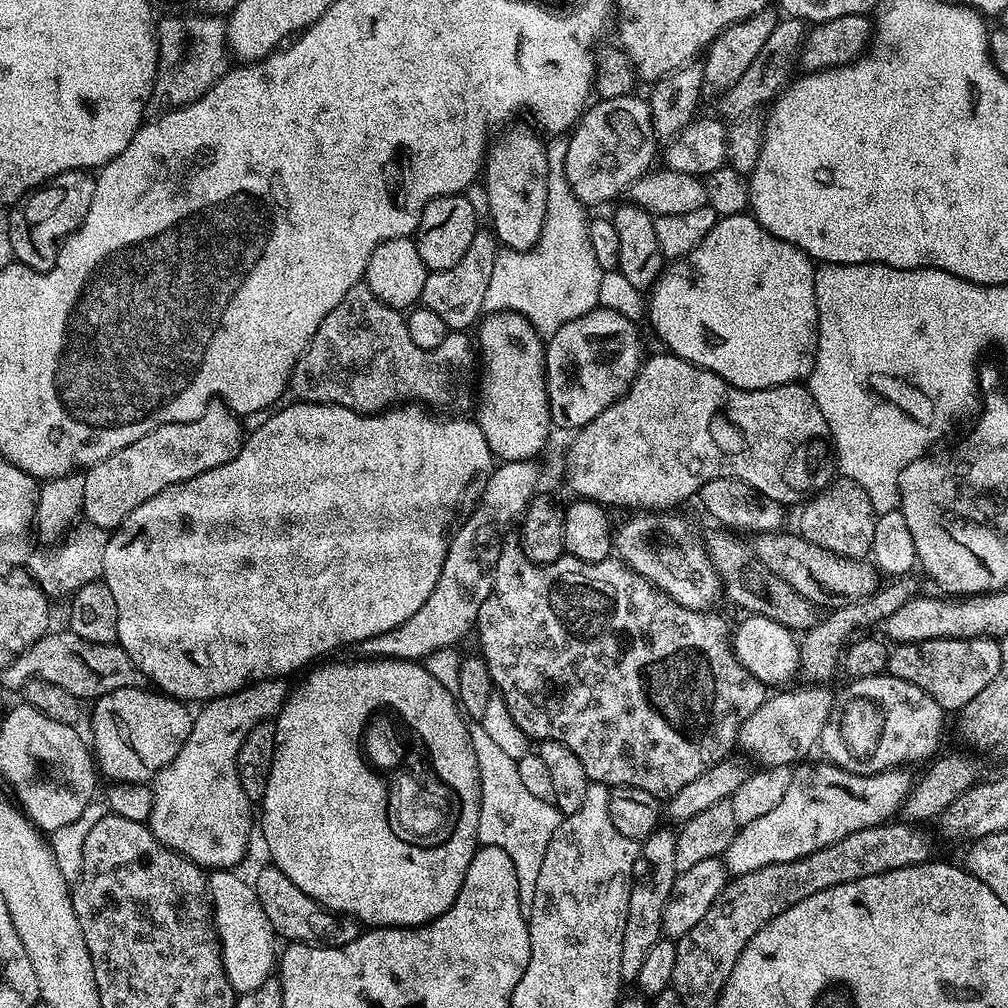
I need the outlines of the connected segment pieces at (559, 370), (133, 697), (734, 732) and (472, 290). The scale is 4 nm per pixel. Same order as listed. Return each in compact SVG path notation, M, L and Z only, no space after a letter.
M597 306L592 311L582 314L582 318L574 318L574 322L566 322L553 336L547 337L544 354L544 371L548 377L548 405L553 425L558 429L585 428L606 406L610 406L618 397L628 391L640 371L640 336L636 333L636 324L627 320L620 312L612 308Z
M148 686L114 690L100 696L91 708L90 752L95 767L101 777L109 776L109 781L122 784L148 784L182 750L182 742L190 738L194 719L185 701Z
M505 547L504 553L498 558L496 569L492 572L492 593L490 598L486 598L486 602L482 602L482 610L478 612L476 619L475 635L480 635L480 648L482 658L486 662L490 670L490 678L494 685L495 691L506 702L506 710L510 710L510 718L514 718L514 722L518 722L520 729L525 732L533 741L553 740L554 742L562 742L562 746L566 746L570 750L574 750L574 754L578 754L578 762L582 762L582 766L586 770L589 781L593 784L607 784L609 789L619 790L621 788L633 788L634 790L646 790L646 794L654 794L657 798L670 798L674 794L678 794L678 790L682 790L682 786L687 786L690 782L694 782L694 778L698 778L698 774L703 774L705 770L710 770L710 766L714 766L720 760L724 760L733 751L732 747L737 747L740 739L740 727L746 722L746 718L750 718L750 714L754 714L754 710L758 710L762 706L762 702L766 698L766 686L758 680L744 666L742 666L735 656L730 639L730 624L723 620L720 616L715 616L715 611L705 610L695 612L674 602L665 592L654 587L646 578L642 578L642 574L638 574L631 566L624 563L619 558L609 558L602 562L582 562L578 558L570 555L563 555L553 564L545 564L543 566L530 562L520 551L519 547Z
M477 227L474 242L470 242L466 254L462 254L462 258L458 258L454 266L437 272L429 271L426 286L422 286L420 295L423 307L434 310L434 314L439 314L442 322L446 322L450 330L471 329L471 324L479 318L480 312L485 311L486 290L490 287L494 258L500 253L501 247L491 227Z

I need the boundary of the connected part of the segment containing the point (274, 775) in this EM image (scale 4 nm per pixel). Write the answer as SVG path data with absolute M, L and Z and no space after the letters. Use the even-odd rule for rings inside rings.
M353 659L353 664L336 664L326 668L316 669L300 685L293 687L288 694L288 700L282 706L282 710L274 718L276 726L276 749L274 750L274 762L270 766L270 782L266 782L266 794L262 801L264 813L258 816L258 832L264 835L264 844L272 855L271 863L298 886L298 890L310 894L323 908L346 916L354 916L361 925L372 928L415 928L418 924L428 924L434 918L446 914L446 910L452 908L454 898L458 898L458 890L462 890L462 882L466 878L466 870L470 870L470 862L474 858L478 847L476 831L478 830L478 810L480 809L480 779L478 778L478 766L474 758L474 746L470 746L470 734L468 733L468 720L466 719L451 687L448 688L432 672L424 669L423 663L414 660L361 660ZM378 704L396 704L400 706L400 712L408 720L432 720L432 736L450 736L450 760L444 762L448 766L448 776L456 776L456 786L460 796L464 798L464 812L458 824L458 830L452 834L450 840L438 842L440 836L434 836L434 844L426 844L426 838L422 838L422 844L408 842L400 838L390 822L390 792L392 782L396 774L402 770L406 762L394 762L392 766L380 766L368 754L362 746L362 720L366 716L366 706L378 706Z

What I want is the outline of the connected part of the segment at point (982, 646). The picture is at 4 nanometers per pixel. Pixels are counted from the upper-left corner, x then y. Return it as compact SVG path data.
M979 636L969 640L927 640L896 644L888 654L887 675L918 686L945 713L959 713L998 674L1002 654L995 639Z

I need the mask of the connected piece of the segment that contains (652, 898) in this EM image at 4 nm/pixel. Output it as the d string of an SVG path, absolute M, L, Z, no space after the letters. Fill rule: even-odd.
M661 826L651 832L642 841L642 860L648 863L648 873L644 881L633 883L630 894L630 906L626 910L626 931L622 934L622 970L620 979L624 982L635 981L638 970L642 970L642 961L645 960L650 946L662 938L662 914L666 902L670 898L670 890L674 886L678 875L674 866L674 846L676 845L676 832Z

